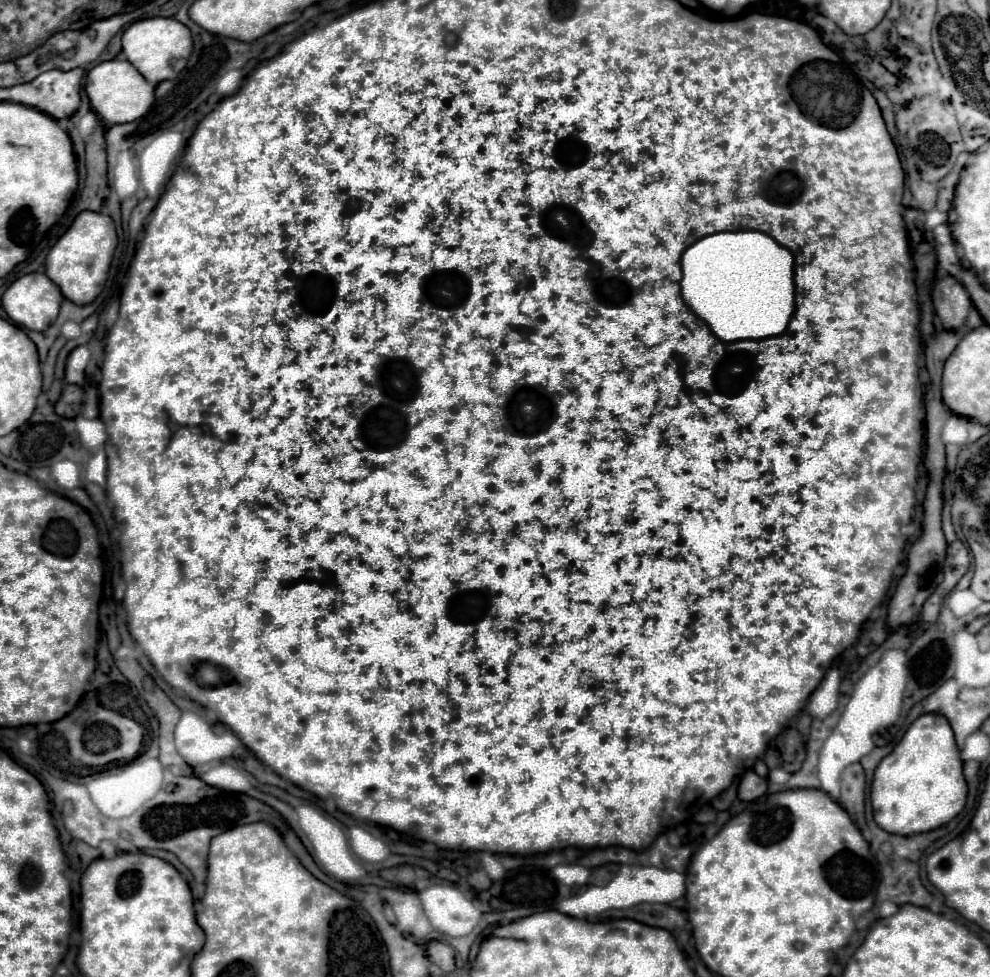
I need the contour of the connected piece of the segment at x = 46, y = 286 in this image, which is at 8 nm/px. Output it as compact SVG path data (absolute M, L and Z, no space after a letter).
M28 273L16 279L2 295L8 317L32 331L48 329L56 321L62 301L60 289L44 273Z

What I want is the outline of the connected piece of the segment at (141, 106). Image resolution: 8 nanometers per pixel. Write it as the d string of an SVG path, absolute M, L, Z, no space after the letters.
M126 59L102 61L96 67L92 67L86 75L86 93L90 97L92 109L106 127L140 119L142 115L148 113L148 109L154 103L154 85L148 83L140 75L140 71Z

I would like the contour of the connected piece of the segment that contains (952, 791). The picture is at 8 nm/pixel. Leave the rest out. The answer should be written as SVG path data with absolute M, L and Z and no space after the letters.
M940 713L920 715L874 771L870 801L876 823L888 833L914 835L954 819L964 809L968 797L962 765L948 719Z

